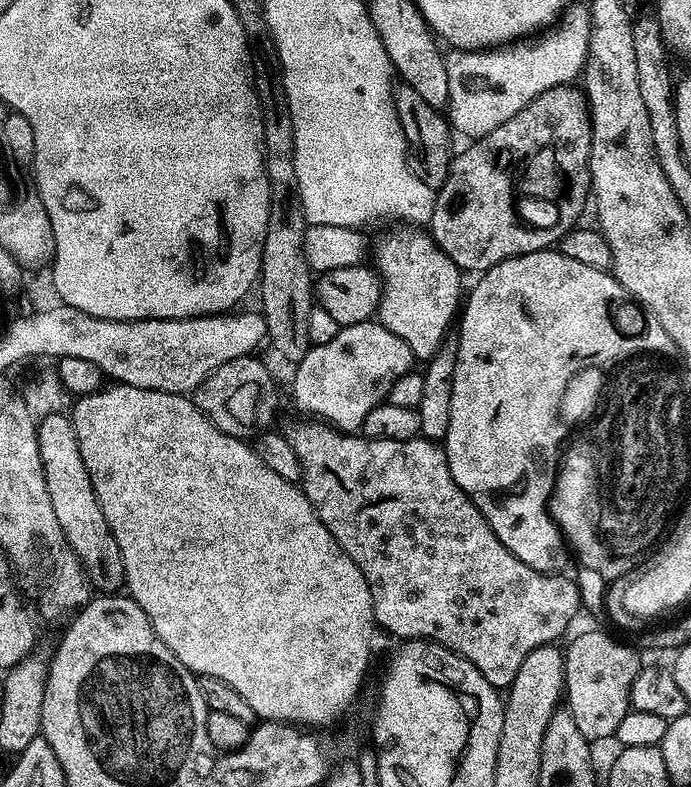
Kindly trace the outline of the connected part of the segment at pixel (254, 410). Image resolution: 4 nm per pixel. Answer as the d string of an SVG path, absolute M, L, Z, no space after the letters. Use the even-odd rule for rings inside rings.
M253 354L234 358L218 370L214 370L196 387L194 403L210 423L228 436L241 438L259 437L273 427L276 407L280 404L280 392L276 389L276 380L272 372Z

